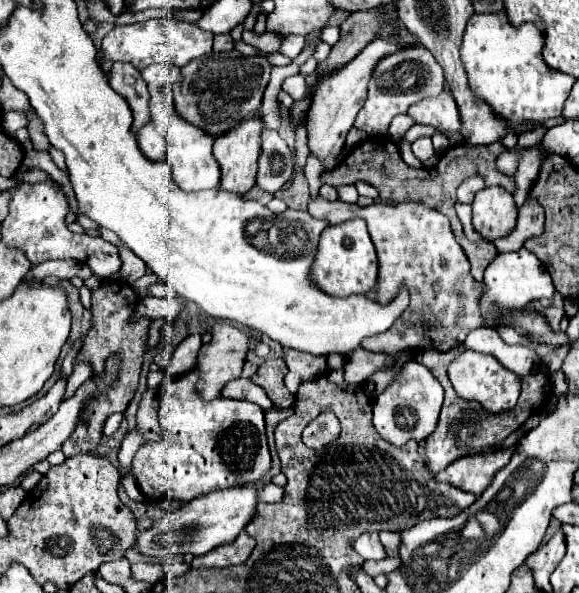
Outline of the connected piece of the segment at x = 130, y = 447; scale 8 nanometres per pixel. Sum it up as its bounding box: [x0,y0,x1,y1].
[118,426,144,466]

